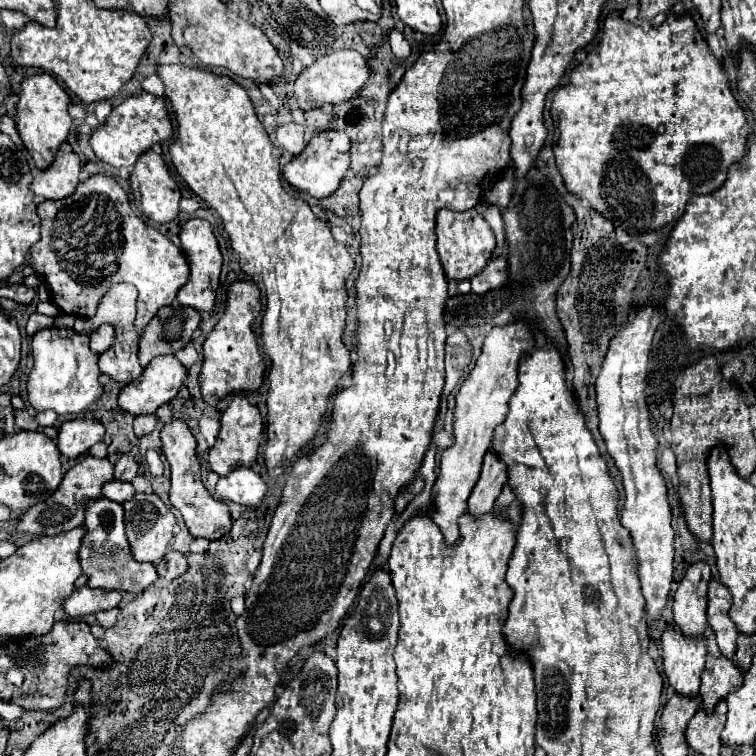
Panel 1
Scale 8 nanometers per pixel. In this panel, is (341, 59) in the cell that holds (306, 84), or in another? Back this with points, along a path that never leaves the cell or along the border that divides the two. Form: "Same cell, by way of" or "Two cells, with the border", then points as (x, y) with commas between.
Same cell, by way of (327, 80)

